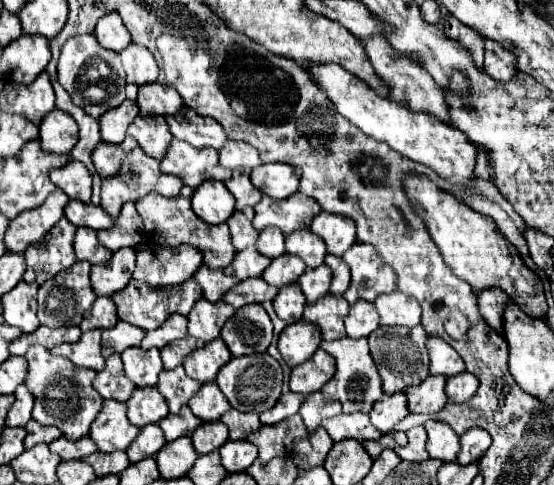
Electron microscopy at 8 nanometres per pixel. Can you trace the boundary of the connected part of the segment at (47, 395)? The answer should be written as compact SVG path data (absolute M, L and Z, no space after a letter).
M32 346L26 352L28 374L24 384L36 396L32 418L40 424L52 424L62 430L68 440L78 440L88 434L90 424L98 416L104 398L92 388L92 380L96 376L94 370L74 366L68 358L52 356L44 346Z

